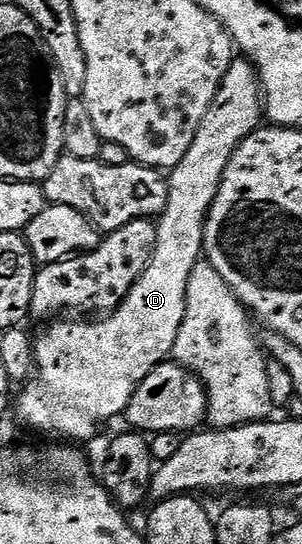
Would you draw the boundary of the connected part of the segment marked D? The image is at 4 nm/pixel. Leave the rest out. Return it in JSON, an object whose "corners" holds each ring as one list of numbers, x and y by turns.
{"corners":[[236,57,232,65,228,65,228,73,224,73,224,81,220,81,220,89,208,105,208,113,204,113,204,121,200,121,200,129,196,129,196,137,192,137,192,145,188,145,188,153,180,160,180,165,169,168,166,184,168,185,168,201,161,215,157,216,156,245,144,273,132,285,128,297,105,317,66,317,61,321,49,324,47,331,42,331,34,339,34,365,36,378,21,388,22,396,17,396,16,411,18,419,26,427,39,427,42,431,51,431,54,435,63,435,63,440,73,441,82,445,98,431,101,423,114,419,125,412,132,401,136,389,152,373,156,367,167,362,174,350,174,342,180,333,180,325,186,320,186,294,188,293,188,277,192,277,192,269,203,258,204,229,206,218,212,209,212,201,216,201,216,193,220,189,220,181,224,177,224,169,228,169,228,161,232,161,232,153,264,123,264,92,258,82,258,70,245,57]]}

